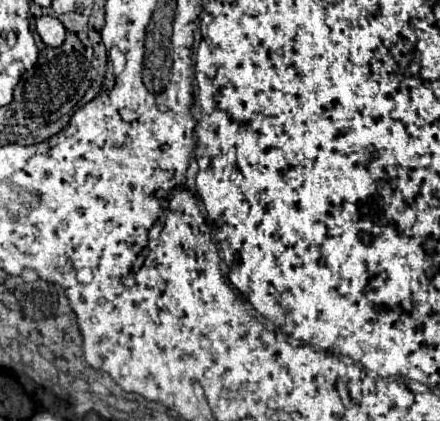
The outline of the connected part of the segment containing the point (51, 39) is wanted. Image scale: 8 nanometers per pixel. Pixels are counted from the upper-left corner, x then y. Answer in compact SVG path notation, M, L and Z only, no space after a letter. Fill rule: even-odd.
M42 16L38 22L36 22L36 28L38 28L38 34L42 36L44 44L56 48L56 46L62 46L64 42L64 26L62 22L56 18L56 16Z

